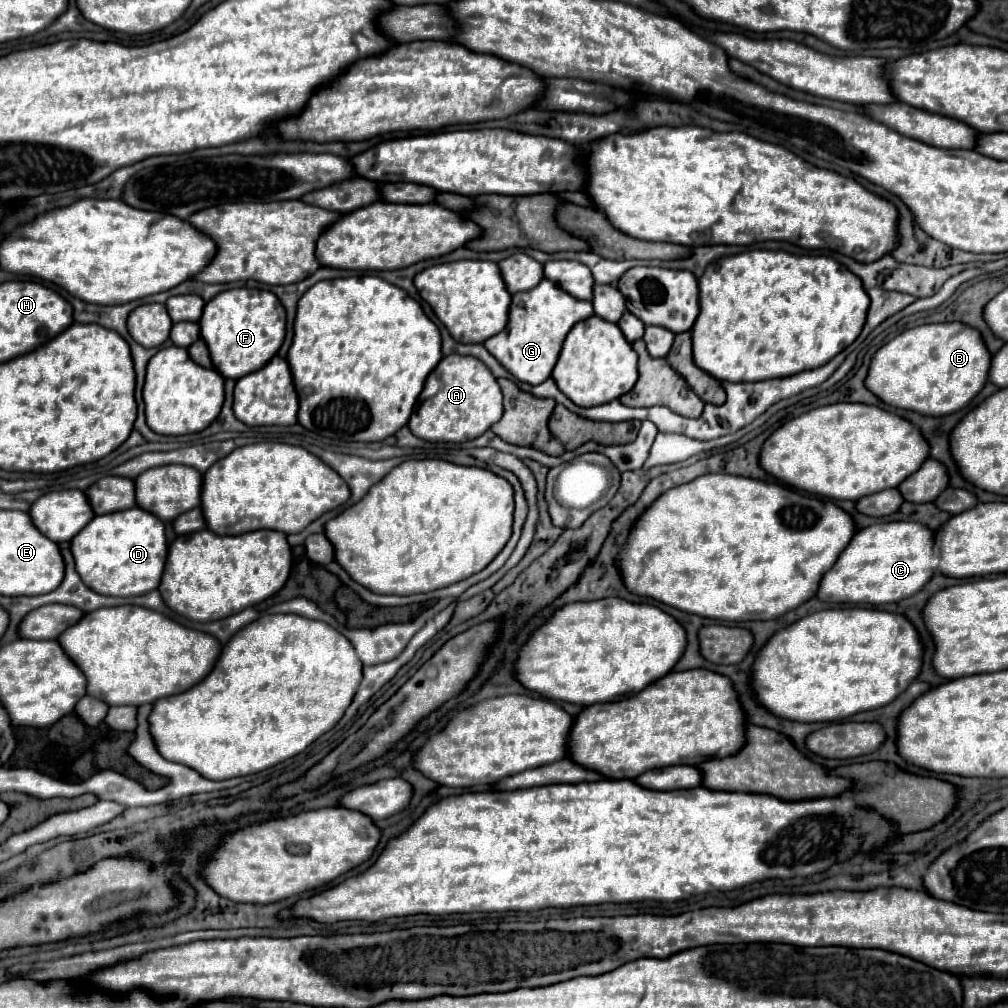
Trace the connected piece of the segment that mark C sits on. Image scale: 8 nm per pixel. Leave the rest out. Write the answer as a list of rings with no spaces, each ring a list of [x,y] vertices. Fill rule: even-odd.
[[[879,522],[859,530],[849,546],[841,552],[835,566],[823,576],[817,596],[823,602],[843,602],[843,604],[887,604],[897,602],[919,592],[935,574],[937,564],[937,532],[921,522]]]

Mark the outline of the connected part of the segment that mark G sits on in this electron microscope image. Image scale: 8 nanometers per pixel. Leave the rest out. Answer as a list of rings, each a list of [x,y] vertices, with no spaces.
[[[543,278],[535,288],[527,292],[513,294],[509,324],[495,336],[483,342],[483,346],[497,358],[497,362],[509,370],[517,380],[527,384],[541,384],[551,376],[551,370],[561,352],[561,344],[567,332],[579,320],[585,320],[593,314],[589,300],[579,300],[561,290],[551,280]]]

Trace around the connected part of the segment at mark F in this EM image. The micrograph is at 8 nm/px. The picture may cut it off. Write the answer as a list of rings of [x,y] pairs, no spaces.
[[[233,288],[217,294],[205,304],[199,320],[201,338],[205,340],[213,368],[223,378],[243,378],[265,366],[273,358],[285,338],[285,308],[269,290]]]

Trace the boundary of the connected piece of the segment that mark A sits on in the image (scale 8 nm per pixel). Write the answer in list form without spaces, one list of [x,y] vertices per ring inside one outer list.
[[[449,354],[429,374],[417,398],[415,412],[409,418],[409,428],[417,438],[429,442],[465,442],[481,436],[501,414],[501,390],[489,368],[473,356]]]

